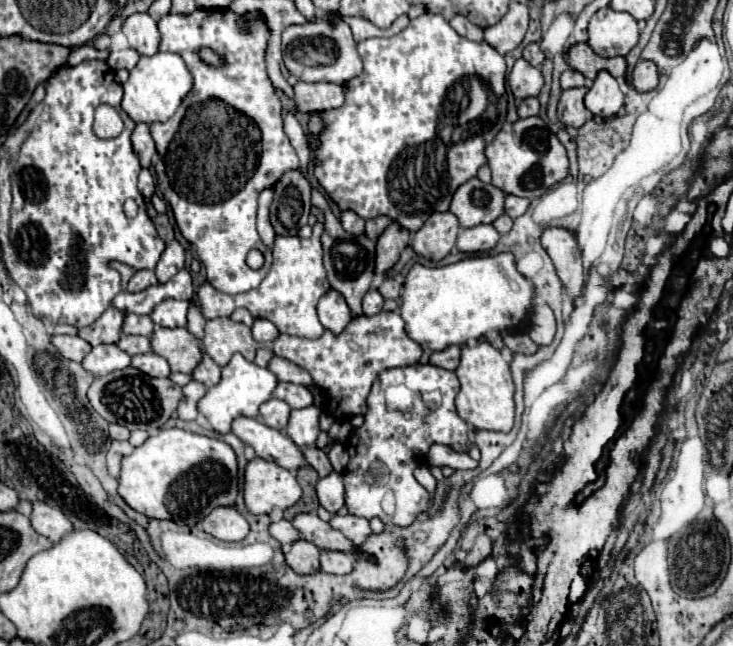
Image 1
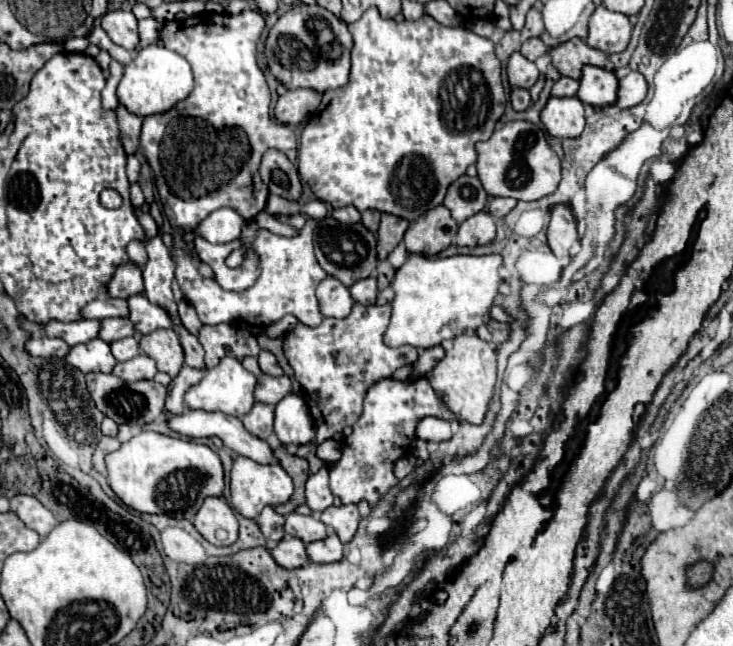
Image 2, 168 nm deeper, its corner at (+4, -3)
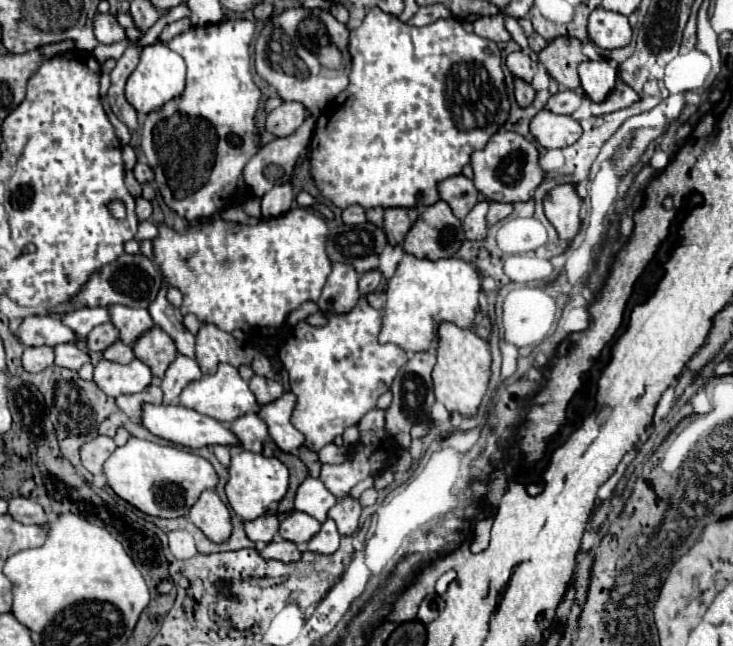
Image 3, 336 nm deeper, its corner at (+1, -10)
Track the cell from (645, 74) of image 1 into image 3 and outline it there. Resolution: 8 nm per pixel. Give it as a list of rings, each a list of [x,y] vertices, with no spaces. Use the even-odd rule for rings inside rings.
[[[618,78],[612,94],[608,94],[608,98],[604,98],[604,102],[592,102],[592,114],[594,116],[610,114],[614,110],[620,110],[620,108],[630,106],[636,100],[638,100],[638,94]]]

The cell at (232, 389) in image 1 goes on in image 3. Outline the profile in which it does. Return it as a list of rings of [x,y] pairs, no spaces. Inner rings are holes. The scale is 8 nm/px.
[[[220,364],[218,370],[216,370],[216,374],[208,374],[208,376],[202,376],[200,380],[196,380],[196,382],[190,382],[182,390],[180,404],[184,408],[196,410],[196,412],[206,414],[210,418],[216,418],[222,424],[230,424],[236,418],[240,418],[240,416],[256,410],[256,406],[258,406],[252,390],[248,388],[248,382],[244,382],[240,378],[240,374],[238,374],[238,370],[234,366],[230,366],[230,364]]]

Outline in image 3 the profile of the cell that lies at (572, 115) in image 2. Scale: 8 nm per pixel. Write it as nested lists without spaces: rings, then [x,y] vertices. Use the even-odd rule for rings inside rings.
[[[540,110],[530,122],[530,134],[544,148],[566,148],[580,138],[582,128],[572,116],[558,116],[550,110]]]

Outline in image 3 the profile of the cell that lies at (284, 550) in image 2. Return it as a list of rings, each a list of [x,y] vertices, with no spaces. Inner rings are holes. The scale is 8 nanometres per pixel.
[[[272,540],[258,554],[262,558],[272,558],[272,560],[280,560],[280,562],[296,562],[300,558],[298,546],[288,540]]]

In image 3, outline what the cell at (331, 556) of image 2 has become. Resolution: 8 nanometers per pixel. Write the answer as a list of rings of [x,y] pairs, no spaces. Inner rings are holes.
[[[328,518],[328,520],[322,524],[320,532],[316,532],[316,534],[308,540],[306,548],[312,550],[312,552],[320,552],[320,554],[332,554],[332,552],[338,550],[338,544],[340,544],[338,528],[336,528],[336,524]]]

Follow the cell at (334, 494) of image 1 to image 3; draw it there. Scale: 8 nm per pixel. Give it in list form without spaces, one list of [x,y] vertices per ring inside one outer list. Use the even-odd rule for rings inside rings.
[[[308,476],[298,486],[294,504],[296,504],[296,510],[314,516],[318,522],[324,522],[328,510],[336,504],[336,498],[326,490],[326,486],[318,478]]]

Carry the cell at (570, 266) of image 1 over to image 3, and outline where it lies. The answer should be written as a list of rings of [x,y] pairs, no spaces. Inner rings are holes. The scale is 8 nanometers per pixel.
[[[558,184],[552,190],[548,190],[544,198],[544,212],[546,218],[552,222],[552,226],[558,230],[558,236],[564,244],[568,244],[580,230],[580,196],[576,194],[574,184]]]

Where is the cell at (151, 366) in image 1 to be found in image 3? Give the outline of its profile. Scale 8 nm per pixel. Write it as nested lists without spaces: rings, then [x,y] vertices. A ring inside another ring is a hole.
[[[134,358],[130,364],[116,364],[108,360],[100,360],[94,368],[94,382],[96,386],[106,392],[108,396],[120,394],[134,394],[150,386],[152,372],[150,368]]]

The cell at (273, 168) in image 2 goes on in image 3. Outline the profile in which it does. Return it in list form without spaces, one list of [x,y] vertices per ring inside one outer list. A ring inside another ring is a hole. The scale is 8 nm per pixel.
[[[306,116],[300,130],[286,138],[276,138],[258,148],[258,152],[244,166],[244,182],[252,194],[266,194],[272,186],[286,182],[294,170],[298,154],[310,144],[314,118]]]

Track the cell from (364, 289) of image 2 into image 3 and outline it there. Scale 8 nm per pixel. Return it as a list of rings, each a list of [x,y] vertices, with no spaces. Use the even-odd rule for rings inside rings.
[[[368,270],[368,274],[362,274],[362,276],[360,276],[360,292],[362,292],[362,294],[374,292],[376,286],[380,284],[380,280],[382,280],[380,270]]]

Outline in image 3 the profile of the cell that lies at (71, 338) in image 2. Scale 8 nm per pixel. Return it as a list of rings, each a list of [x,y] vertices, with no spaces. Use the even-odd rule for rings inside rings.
[[[50,314],[24,318],[16,336],[22,342],[22,346],[56,346],[62,342],[76,340],[74,332]]]

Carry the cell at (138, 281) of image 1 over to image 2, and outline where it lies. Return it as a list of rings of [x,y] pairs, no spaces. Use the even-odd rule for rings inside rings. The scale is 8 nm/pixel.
[[[125,263],[117,269],[113,275],[111,283],[107,285],[107,291],[111,297],[121,297],[129,299],[133,295],[143,293],[143,277],[141,277],[141,267],[133,263]]]

